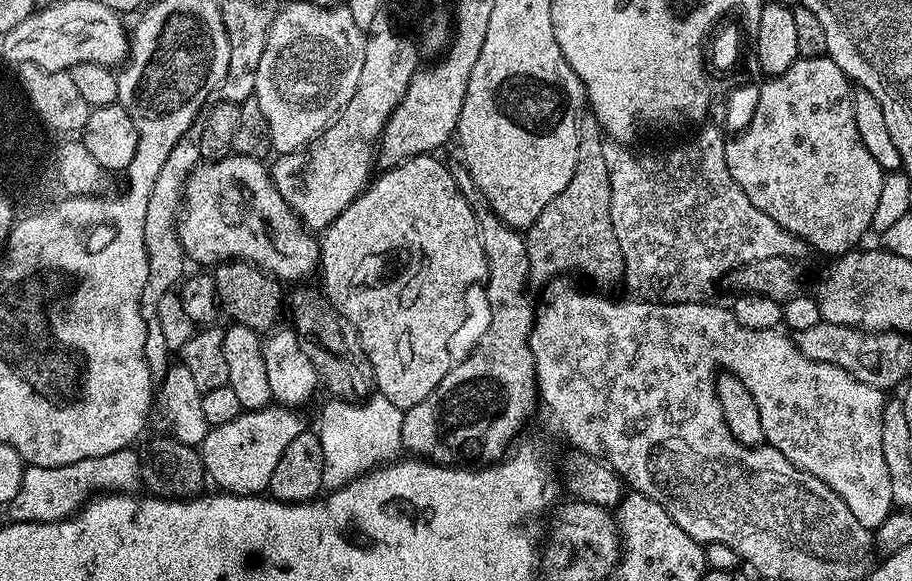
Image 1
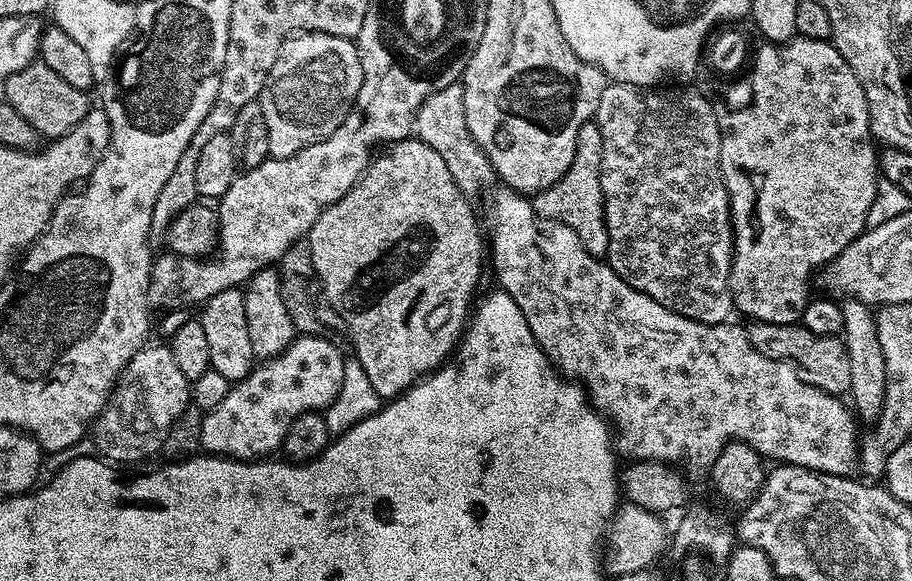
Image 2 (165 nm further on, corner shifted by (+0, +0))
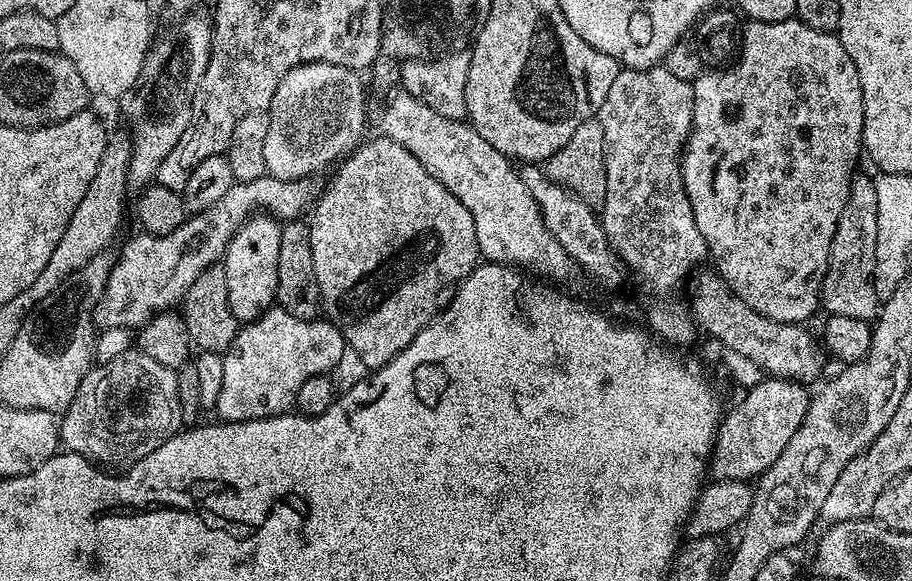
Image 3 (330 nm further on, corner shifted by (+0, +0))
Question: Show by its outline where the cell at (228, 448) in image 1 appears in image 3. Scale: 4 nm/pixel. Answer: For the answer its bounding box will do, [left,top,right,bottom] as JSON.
[214,306,344,424]

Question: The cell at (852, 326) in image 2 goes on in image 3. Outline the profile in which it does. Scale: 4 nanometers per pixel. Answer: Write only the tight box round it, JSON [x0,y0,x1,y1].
[820,175,882,322]

